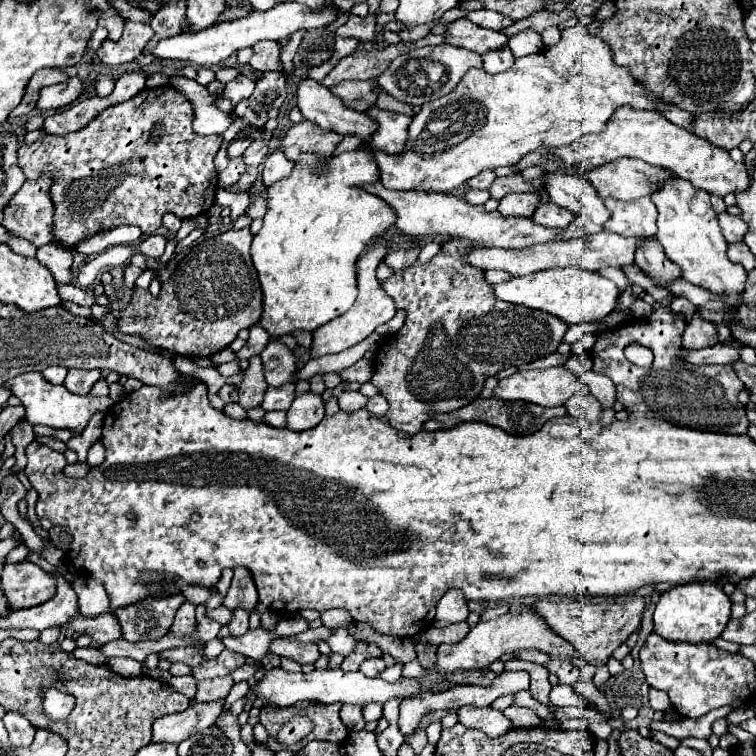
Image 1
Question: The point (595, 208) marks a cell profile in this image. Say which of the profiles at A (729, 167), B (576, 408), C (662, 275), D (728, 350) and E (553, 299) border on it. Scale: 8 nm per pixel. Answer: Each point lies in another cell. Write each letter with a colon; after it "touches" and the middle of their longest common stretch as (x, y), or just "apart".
A: touches (571, 172)
B: apart
C: apart
D: apart
E: apart

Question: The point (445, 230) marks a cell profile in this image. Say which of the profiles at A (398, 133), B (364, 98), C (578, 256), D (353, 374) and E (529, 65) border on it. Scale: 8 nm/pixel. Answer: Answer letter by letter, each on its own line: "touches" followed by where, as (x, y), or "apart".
A: apart
B: apart
C: touches (519, 248)
D: apart
E: touches (412, 189)

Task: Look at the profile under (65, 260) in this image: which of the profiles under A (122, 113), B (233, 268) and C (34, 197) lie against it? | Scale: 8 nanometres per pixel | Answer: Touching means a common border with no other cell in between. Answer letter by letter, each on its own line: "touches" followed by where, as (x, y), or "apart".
A: touches (61, 245)
B: apart
C: touches (46, 244)

